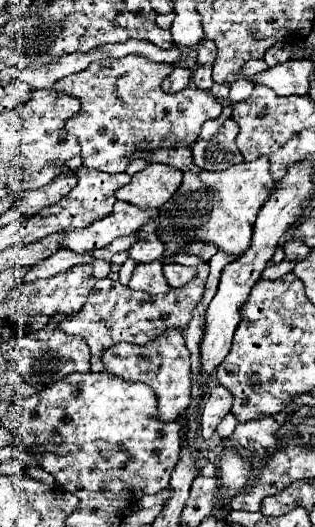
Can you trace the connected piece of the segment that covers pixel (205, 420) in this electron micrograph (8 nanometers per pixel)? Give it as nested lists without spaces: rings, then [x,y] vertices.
[[[213,386],[201,412],[201,436],[211,438],[227,412],[231,412],[231,392],[223,386]]]

